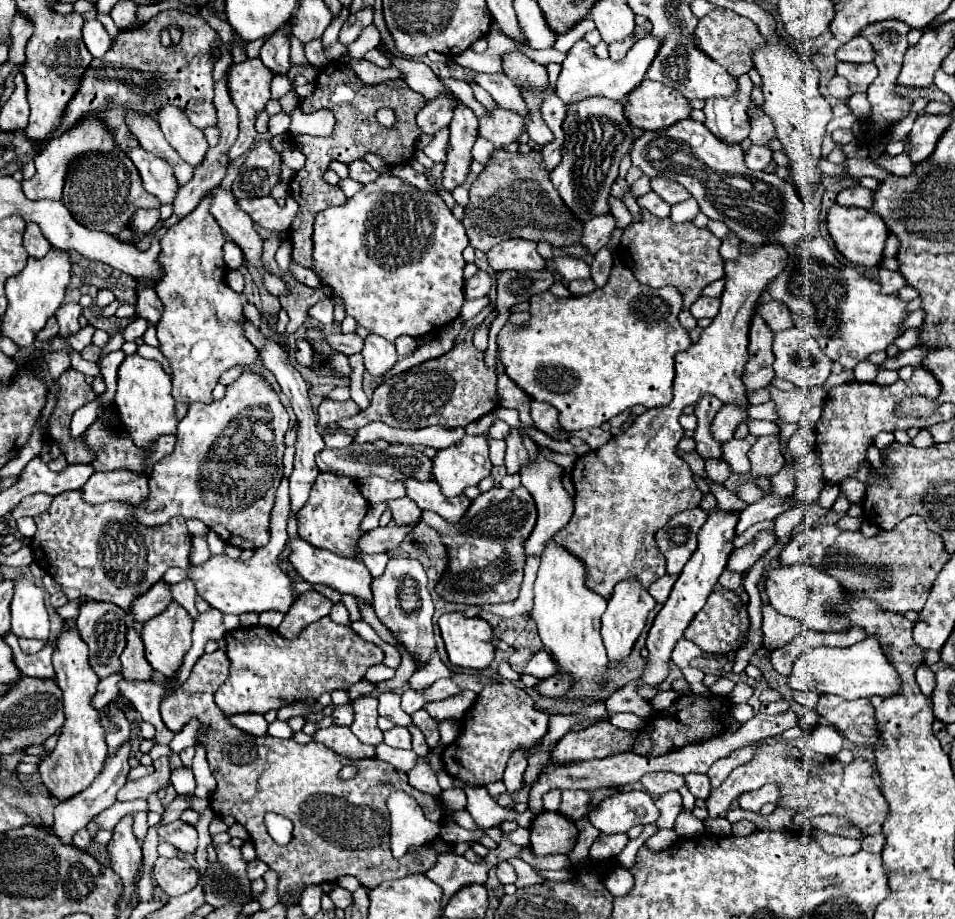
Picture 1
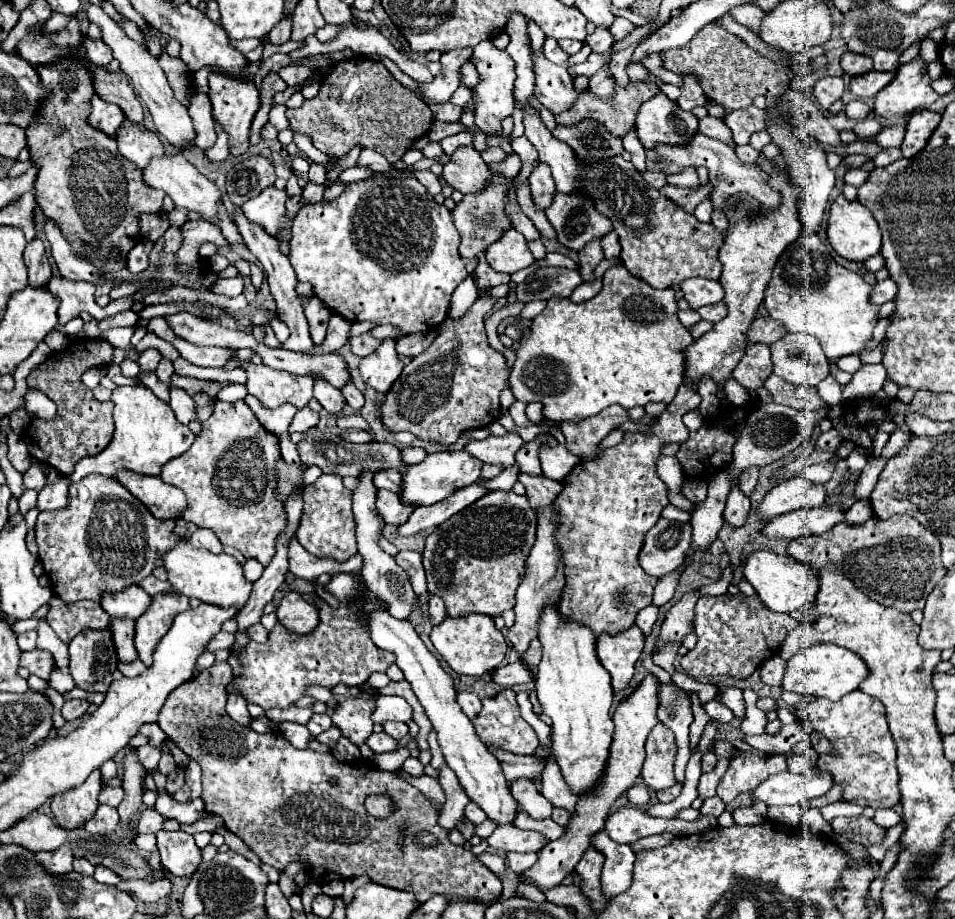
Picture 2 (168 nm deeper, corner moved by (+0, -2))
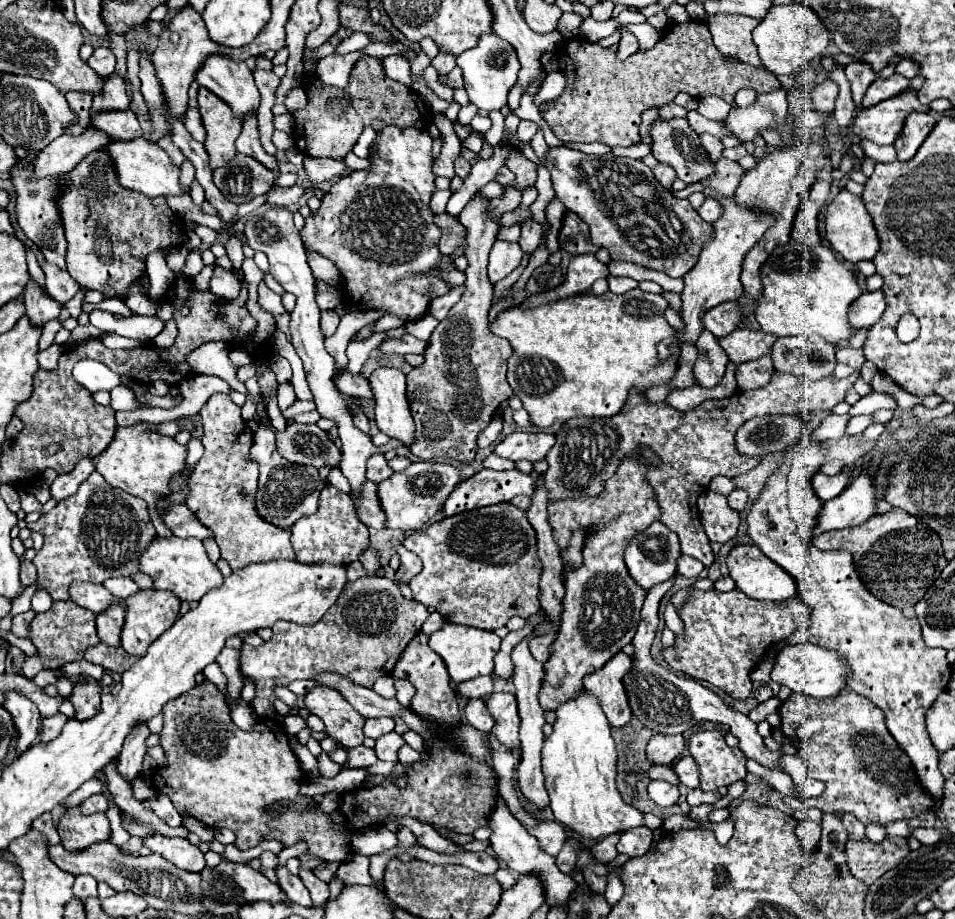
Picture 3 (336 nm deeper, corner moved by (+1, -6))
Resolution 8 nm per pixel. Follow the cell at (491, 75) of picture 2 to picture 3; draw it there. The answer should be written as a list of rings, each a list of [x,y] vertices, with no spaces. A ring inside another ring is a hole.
[[[495,33],[481,35],[477,47],[463,51],[457,57],[457,65],[463,69],[465,77],[465,91],[469,95],[469,101],[483,111],[501,111],[501,107],[507,105],[507,93],[513,87],[517,73],[519,73],[519,61],[515,55],[515,49],[509,43],[503,43]]]

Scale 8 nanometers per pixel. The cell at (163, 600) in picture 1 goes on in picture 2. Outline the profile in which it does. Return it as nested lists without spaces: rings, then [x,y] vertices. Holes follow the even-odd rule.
[[[132,585],[124,591],[116,591],[116,595],[104,595],[104,599],[100,599],[100,605],[110,617],[138,619],[148,609],[150,595],[140,587]]]

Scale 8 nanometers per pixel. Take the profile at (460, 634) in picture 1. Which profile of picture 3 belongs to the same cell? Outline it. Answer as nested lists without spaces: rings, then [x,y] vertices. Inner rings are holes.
[[[445,623],[439,631],[435,631],[429,637],[429,647],[445,661],[453,683],[463,683],[479,675],[493,675],[493,657],[499,651],[499,645],[501,639],[495,633],[457,623]]]

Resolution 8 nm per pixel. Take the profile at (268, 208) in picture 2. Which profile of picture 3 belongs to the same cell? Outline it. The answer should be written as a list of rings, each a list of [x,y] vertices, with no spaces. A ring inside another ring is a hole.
[[[293,185],[293,187],[275,187],[267,193],[267,201],[265,205],[267,207],[277,207],[277,209],[289,209],[293,205],[297,205],[297,201],[307,193],[307,189],[303,189],[301,185]]]

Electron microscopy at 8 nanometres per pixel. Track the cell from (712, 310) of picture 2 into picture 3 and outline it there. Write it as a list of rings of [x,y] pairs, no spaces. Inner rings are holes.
[[[727,301],[723,305],[717,305],[709,311],[705,311],[701,317],[701,323],[707,331],[711,331],[715,337],[729,335],[739,325],[739,305],[735,301]]]

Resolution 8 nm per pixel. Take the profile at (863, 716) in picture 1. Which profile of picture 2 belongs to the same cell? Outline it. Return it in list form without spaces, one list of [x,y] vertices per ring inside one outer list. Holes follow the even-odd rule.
[[[856,689],[840,701],[802,701],[796,707],[796,717],[830,741],[832,753],[820,755],[818,767],[830,771],[834,783],[842,785],[840,801],[872,809],[886,809],[900,803],[896,745],[888,731],[884,705],[878,699],[872,699],[870,695]]]

